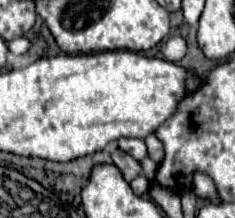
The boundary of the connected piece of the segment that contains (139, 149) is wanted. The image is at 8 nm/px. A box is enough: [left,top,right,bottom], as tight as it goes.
[119,138,147,160]

